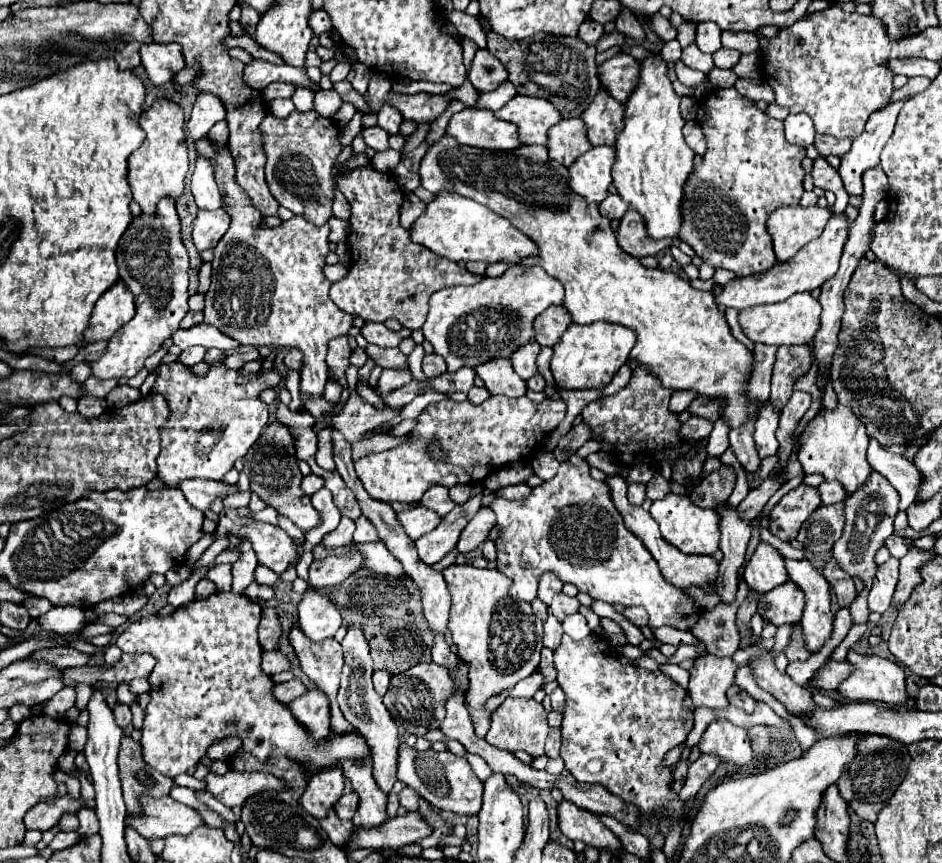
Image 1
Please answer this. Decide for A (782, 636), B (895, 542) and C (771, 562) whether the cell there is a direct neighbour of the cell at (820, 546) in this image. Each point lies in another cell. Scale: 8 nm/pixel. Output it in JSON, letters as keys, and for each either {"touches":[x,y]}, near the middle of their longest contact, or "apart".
{"A":"apart","B":"apart","C":"apart"}

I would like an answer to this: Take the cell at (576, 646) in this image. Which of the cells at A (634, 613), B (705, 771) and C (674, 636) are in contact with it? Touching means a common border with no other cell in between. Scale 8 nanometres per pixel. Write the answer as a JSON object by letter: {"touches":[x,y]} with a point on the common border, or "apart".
{"A":"apart","B":{"touches":[680,797]},"C":"apart"}

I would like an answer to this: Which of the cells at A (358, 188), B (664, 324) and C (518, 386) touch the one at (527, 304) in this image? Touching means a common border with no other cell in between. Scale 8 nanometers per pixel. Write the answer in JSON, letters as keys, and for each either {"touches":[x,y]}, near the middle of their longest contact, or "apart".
{"A":{"touches":[441,289]},"B":{"touches":[550,275]},"C":{"touches":[492,359]}}

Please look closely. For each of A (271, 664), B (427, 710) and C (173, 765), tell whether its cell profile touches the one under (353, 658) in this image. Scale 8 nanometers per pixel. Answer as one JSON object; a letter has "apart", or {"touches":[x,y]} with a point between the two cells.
{"A":"apart","B":{"touches":[392,717]},"C":{"touches":[367,742]}}

